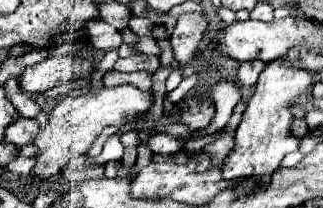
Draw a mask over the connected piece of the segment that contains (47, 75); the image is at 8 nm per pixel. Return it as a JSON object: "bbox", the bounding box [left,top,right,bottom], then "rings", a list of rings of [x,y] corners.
{"bbox":[19,56,93,94],"rings":[[[49,56],[39,64],[25,68],[19,74],[19,88],[29,94],[45,92],[49,88],[61,86],[71,80],[71,74],[87,76],[93,70],[93,64],[83,56]]]}

